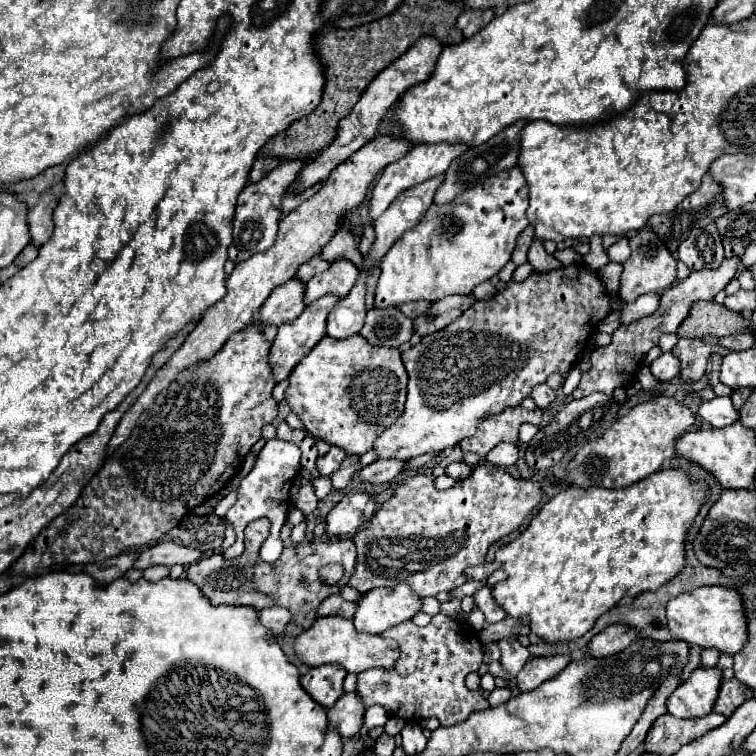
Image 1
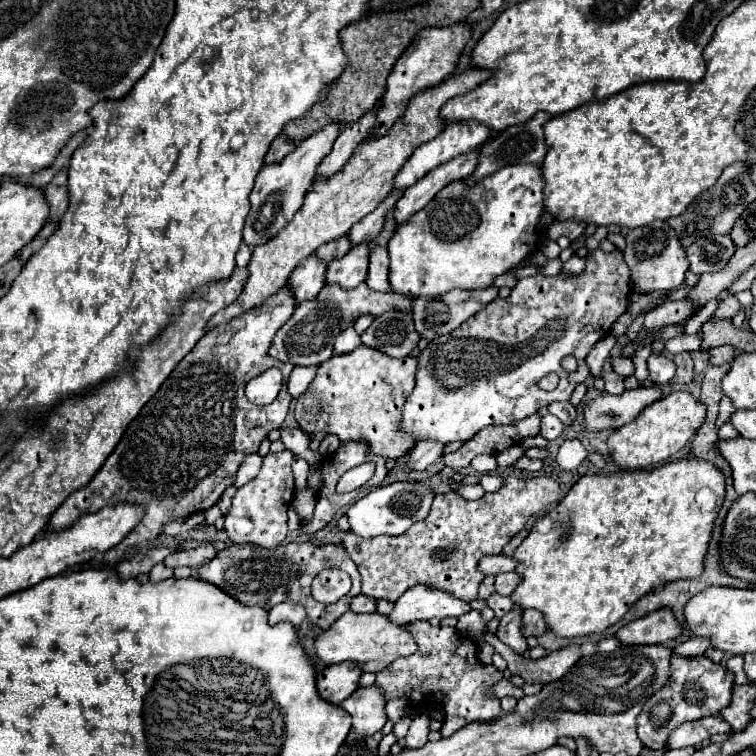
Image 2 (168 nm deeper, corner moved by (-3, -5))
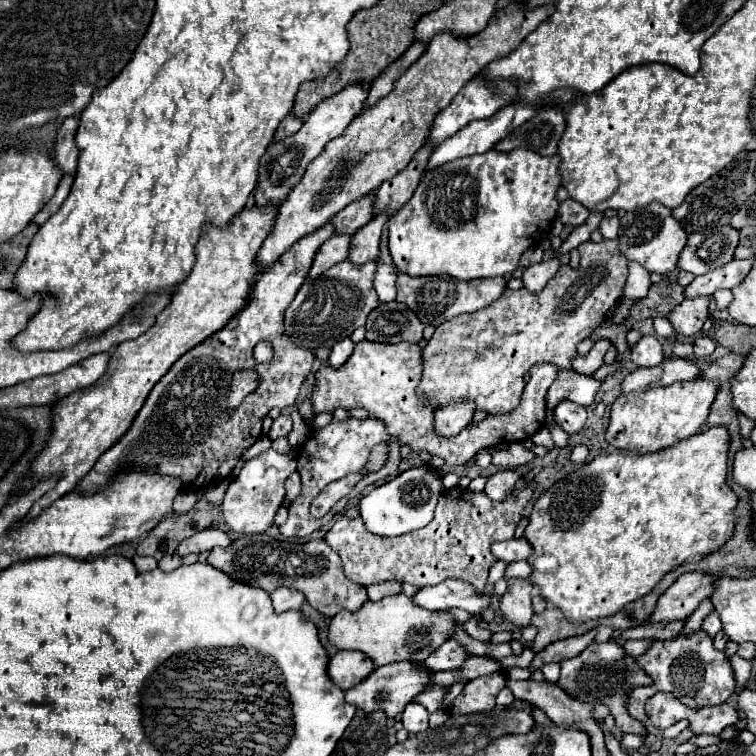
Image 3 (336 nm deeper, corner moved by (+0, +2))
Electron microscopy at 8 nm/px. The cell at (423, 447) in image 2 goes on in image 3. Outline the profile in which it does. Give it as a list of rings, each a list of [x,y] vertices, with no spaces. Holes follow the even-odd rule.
[[[456,403],[438,409],[434,415],[434,433],[438,437],[450,439],[460,433],[472,419],[472,403]]]

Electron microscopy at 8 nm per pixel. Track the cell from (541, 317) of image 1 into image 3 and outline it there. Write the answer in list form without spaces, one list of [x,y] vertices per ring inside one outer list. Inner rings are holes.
[[[602,239],[600,243],[586,241],[578,247],[578,251],[580,265],[576,269],[562,265],[540,293],[530,293],[524,287],[518,291],[506,287],[492,305],[472,315],[456,315],[436,327],[432,339],[422,351],[424,371],[418,385],[418,395],[436,409],[456,401],[472,401],[474,411],[480,409],[486,415],[506,415],[520,405],[524,391],[522,377],[534,363],[556,363],[560,369],[572,371],[572,359],[578,355],[576,345],[590,337],[590,333],[608,319],[610,309],[622,299],[622,289],[628,277],[628,259],[624,253],[620,253],[616,239]]]

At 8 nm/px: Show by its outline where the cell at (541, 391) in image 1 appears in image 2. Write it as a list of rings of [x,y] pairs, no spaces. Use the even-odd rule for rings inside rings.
[[[553,402],[553,404],[549,404],[549,412],[555,414],[565,426],[569,426],[577,420],[577,410],[571,402]]]

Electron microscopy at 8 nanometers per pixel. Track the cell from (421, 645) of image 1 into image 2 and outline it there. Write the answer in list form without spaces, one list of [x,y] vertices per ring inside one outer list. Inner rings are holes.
[[[413,622],[409,628],[415,636],[415,642],[419,644],[419,652],[409,658],[395,660],[377,674],[377,686],[383,688],[387,700],[407,696],[417,706],[445,702],[447,716],[443,722],[443,736],[455,734],[469,722],[493,720],[501,714],[499,698],[491,694],[489,688],[503,678],[503,672],[499,672],[495,666],[483,666],[479,662],[479,648],[473,640],[443,624],[431,626],[429,622]]]

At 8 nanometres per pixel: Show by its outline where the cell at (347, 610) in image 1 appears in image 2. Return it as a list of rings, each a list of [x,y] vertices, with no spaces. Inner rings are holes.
[[[359,594],[359,596],[355,596],[355,600],[351,600],[351,610],[357,612],[357,614],[361,614],[361,612],[375,612],[377,610],[377,600]]]

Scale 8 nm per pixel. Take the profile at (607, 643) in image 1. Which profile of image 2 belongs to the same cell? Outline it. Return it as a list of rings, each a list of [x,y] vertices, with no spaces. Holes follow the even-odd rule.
[[[659,608],[655,612],[649,612],[647,616],[623,626],[617,632],[617,638],[627,644],[655,644],[663,646],[669,644],[673,638],[681,634],[681,626],[675,620],[675,614],[671,608]]]

